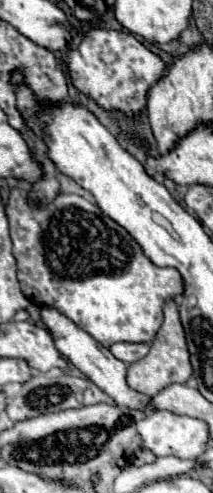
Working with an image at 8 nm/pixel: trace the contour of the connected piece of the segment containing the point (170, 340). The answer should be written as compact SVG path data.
M170 299L164 305L164 323L150 345L150 353L144 359L140 359L128 367L128 385L132 389L152 397L152 395L160 393L162 389L166 389L168 385L186 383L190 375L192 375L192 365L190 365L190 353L186 349L186 335L184 335L180 317L178 317L178 307Z

